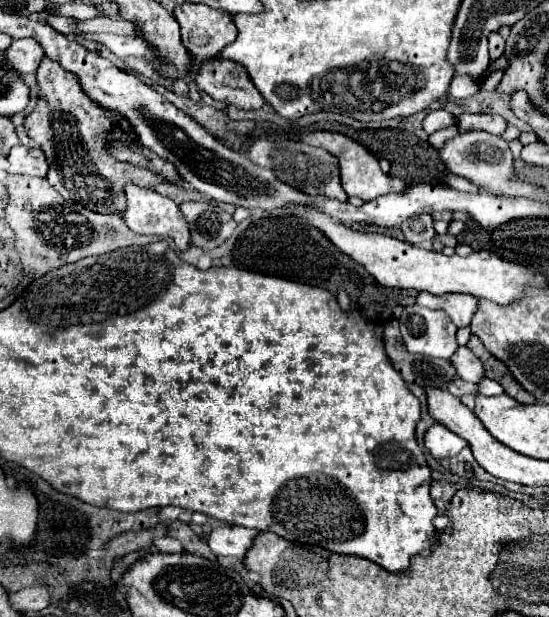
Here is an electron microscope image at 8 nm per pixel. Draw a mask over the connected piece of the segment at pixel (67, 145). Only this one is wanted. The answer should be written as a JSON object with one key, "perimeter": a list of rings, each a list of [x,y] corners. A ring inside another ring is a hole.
{"perimeter":[[[45,58],[43,66],[39,66],[39,70],[37,70],[37,82],[41,86],[39,102],[37,102],[37,108],[33,110],[33,114],[27,116],[25,126],[27,126],[27,134],[47,154],[47,160],[49,160],[47,180],[63,198],[79,202],[81,206],[87,206],[89,210],[99,212],[99,214],[123,214],[125,208],[127,208],[127,196],[123,192],[125,184],[135,182],[135,184],[139,184],[143,188],[153,188],[157,184],[169,182],[167,178],[151,172],[149,168],[143,168],[143,166],[137,166],[137,164],[131,164],[131,162],[121,162],[121,160],[113,158],[107,152],[107,144],[109,142],[121,142],[125,146],[135,148],[137,146],[137,134],[135,134],[131,122],[125,116],[121,116],[121,114],[117,114],[113,110],[107,110],[107,108],[99,106],[97,102],[93,102],[83,92],[77,74],[71,74],[69,70],[59,66],[59,62],[51,60],[51,58]]]}

